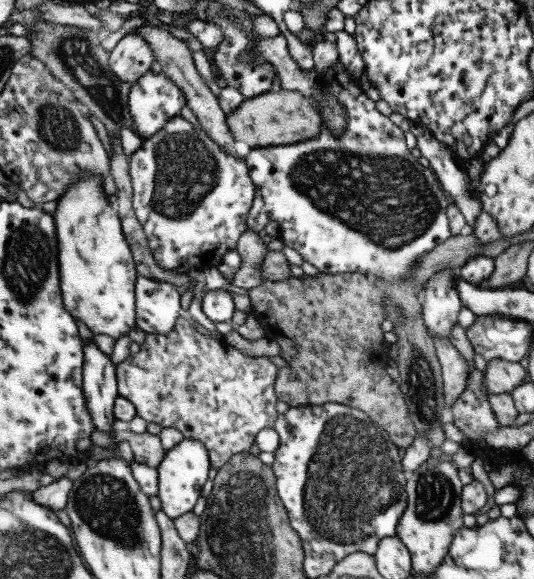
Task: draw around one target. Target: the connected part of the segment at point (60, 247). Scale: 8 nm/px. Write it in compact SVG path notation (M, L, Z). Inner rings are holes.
M94 174L71 183L56 200L52 213L57 243L57 266L60 297L63 308L76 320L82 321L93 333L117 340L135 327L134 282L137 277L131 251L124 239L119 217L108 196L102 192L102 179Z

